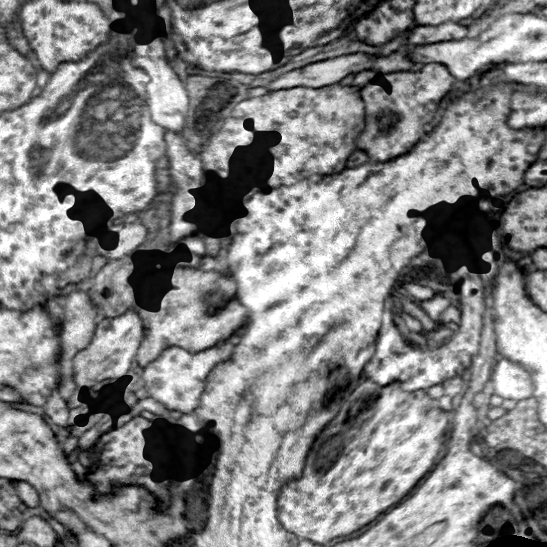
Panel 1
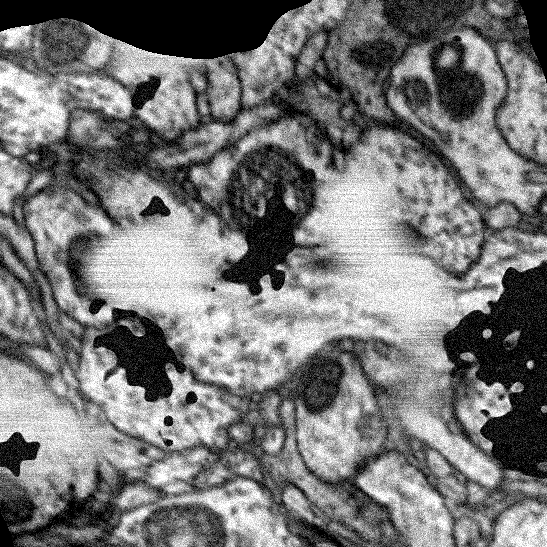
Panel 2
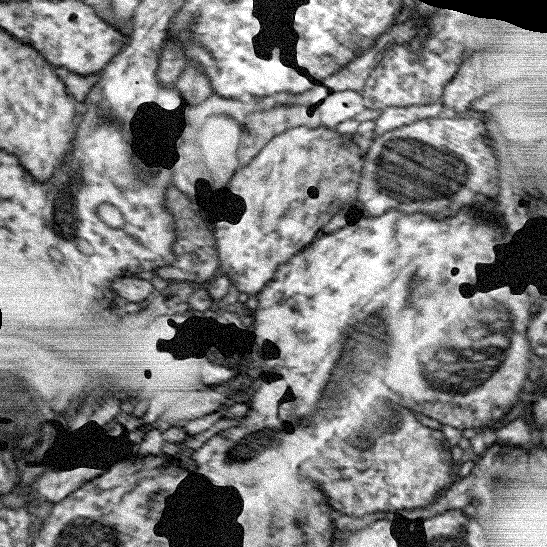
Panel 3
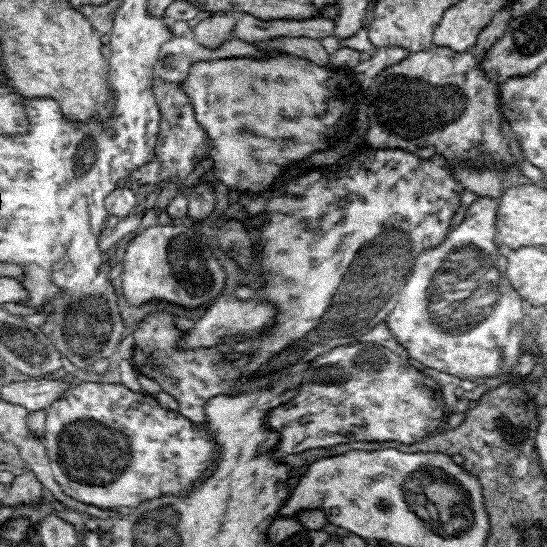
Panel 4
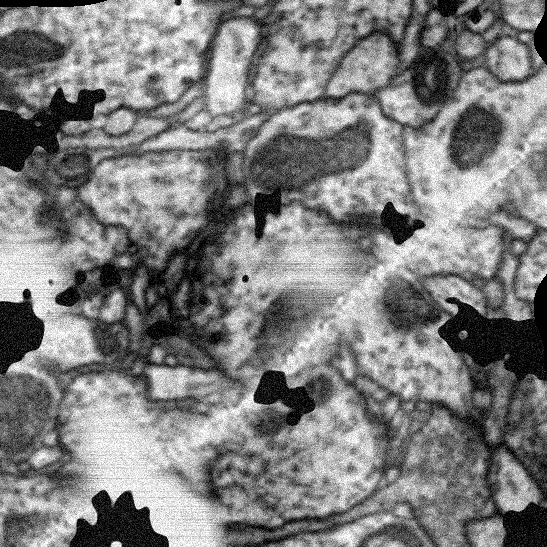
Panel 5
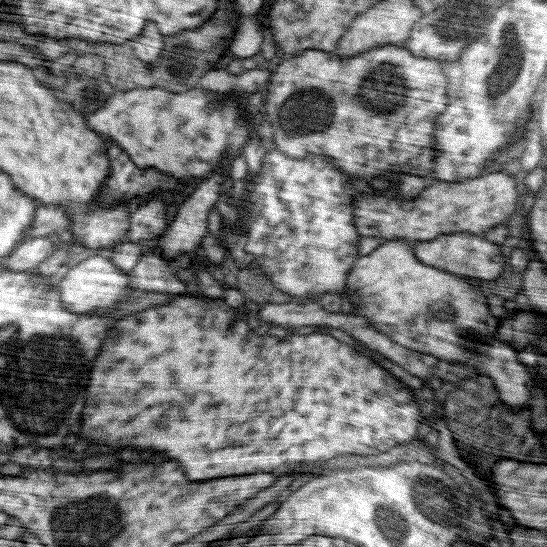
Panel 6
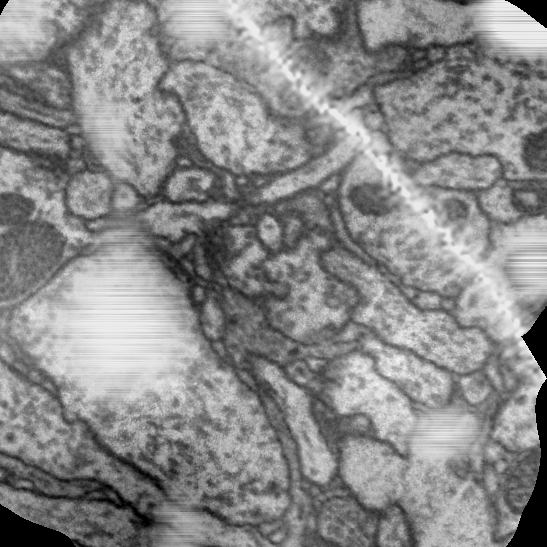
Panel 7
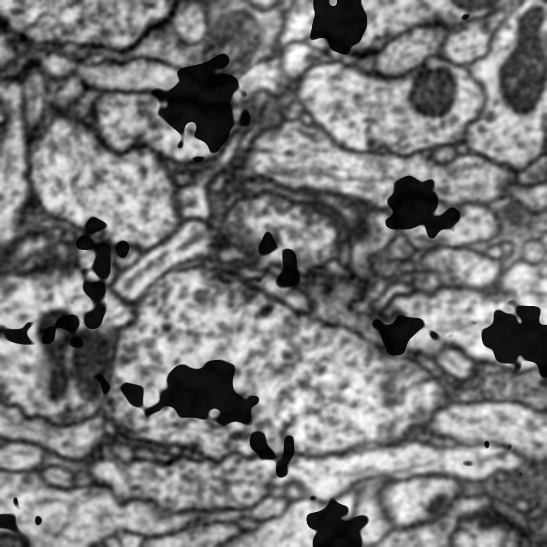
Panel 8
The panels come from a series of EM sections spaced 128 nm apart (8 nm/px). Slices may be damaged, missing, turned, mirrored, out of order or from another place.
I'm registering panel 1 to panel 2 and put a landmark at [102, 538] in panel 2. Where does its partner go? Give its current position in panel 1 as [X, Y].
[133, 55]

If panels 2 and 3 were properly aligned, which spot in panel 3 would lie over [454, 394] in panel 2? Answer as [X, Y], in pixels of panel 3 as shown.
[167, 455]

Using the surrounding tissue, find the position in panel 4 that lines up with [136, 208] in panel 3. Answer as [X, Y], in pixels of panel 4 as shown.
[141, 108]

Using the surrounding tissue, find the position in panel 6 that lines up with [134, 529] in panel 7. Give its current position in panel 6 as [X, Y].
[311, 502]

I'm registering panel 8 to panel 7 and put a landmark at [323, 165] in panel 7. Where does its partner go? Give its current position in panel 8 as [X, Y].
[284, 105]

